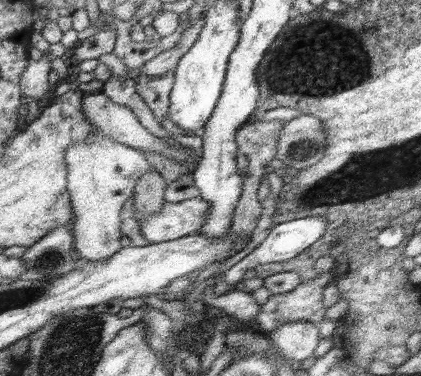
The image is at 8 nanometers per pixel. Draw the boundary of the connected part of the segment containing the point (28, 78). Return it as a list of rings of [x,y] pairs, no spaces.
[[[44,56],[40,60],[30,58],[28,67],[21,73],[21,88],[26,97],[42,99],[50,91],[49,73],[51,70],[51,59]]]

